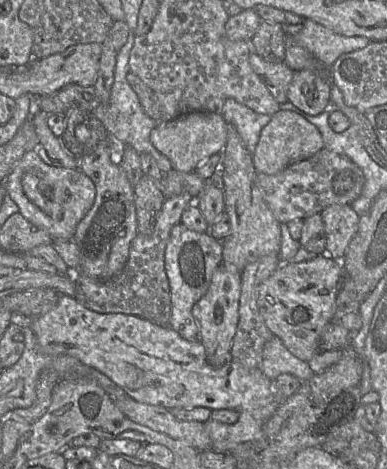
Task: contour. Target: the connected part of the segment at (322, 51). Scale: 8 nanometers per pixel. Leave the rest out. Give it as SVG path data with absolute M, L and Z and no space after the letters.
M305 19L302 24L300 32L289 38L329 67L340 55L364 48L371 41L365 36L337 34L311 19Z

